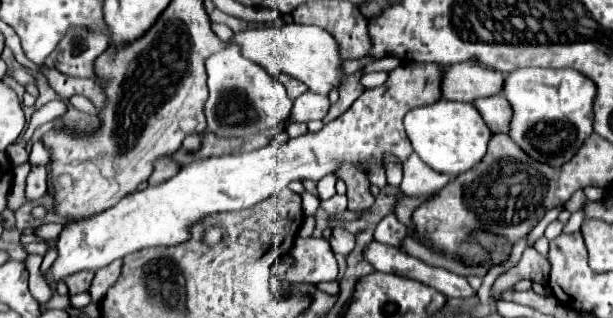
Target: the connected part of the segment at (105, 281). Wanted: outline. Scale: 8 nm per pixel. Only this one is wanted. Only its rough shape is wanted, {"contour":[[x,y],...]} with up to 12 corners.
{"contour":[[122,260],[96,270],[88,290],[92,302],[100,302],[118,280]]}

